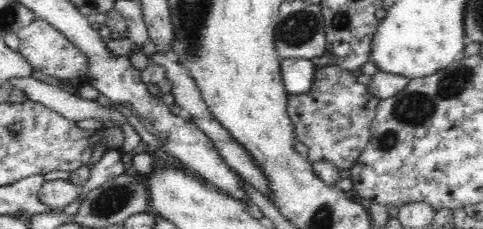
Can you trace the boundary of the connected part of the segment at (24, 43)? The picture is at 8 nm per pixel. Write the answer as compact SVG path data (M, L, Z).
M35 20L27 27L17 31L19 37L18 53L25 57L33 69L57 77L58 79L67 79L73 82L80 81L87 77L87 59L82 50L74 45L63 33L54 29L50 23L43 20Z

